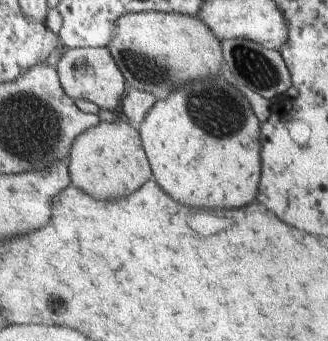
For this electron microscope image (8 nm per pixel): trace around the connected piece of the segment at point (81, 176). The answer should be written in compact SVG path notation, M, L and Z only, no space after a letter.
M118 117L112 122L102 121L98 126L82 132L74 140L68 162L74 186L82 188L84 192L90 192L90 196L98 196L98 200L130 196L138 188L142 188L146 180L154 177L138 127L132 126L131 121L124 122Z

